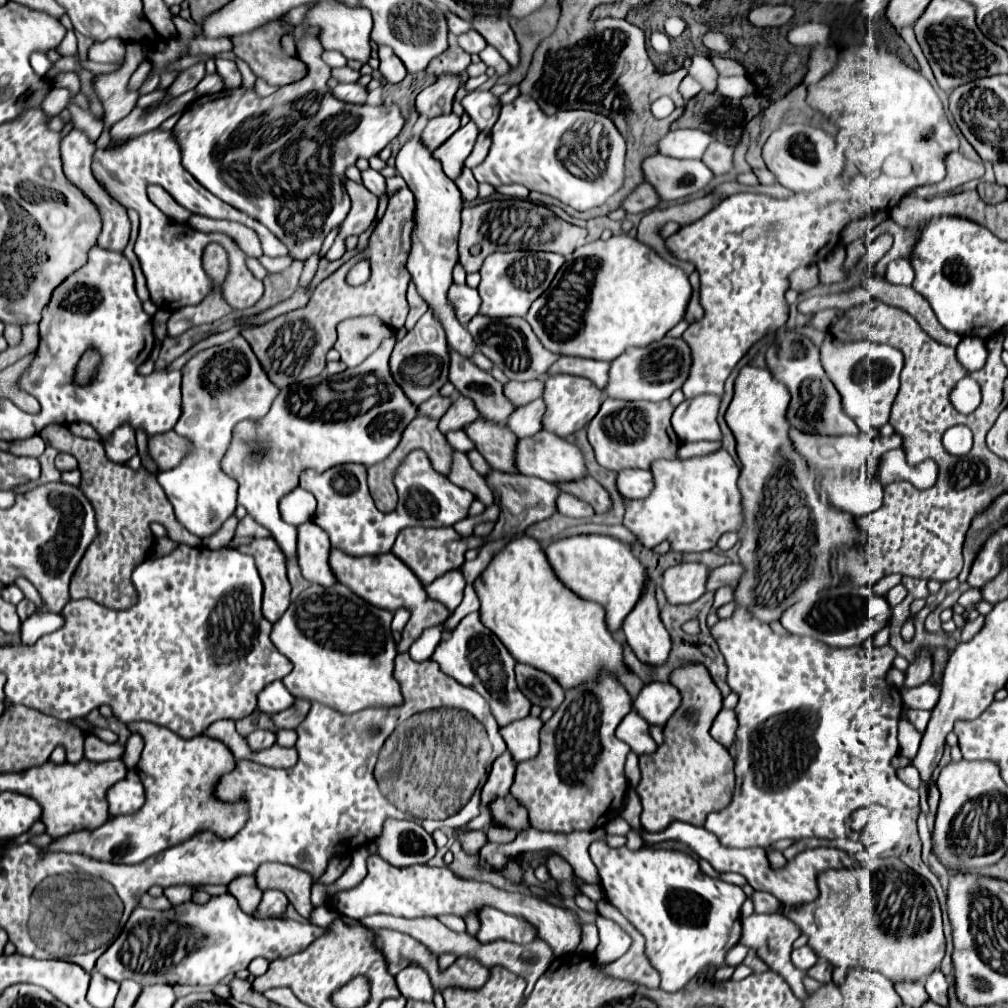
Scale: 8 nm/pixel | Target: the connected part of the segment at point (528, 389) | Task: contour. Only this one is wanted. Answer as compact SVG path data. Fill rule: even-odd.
M529 380L529 382L509 382L505 384L507 396L515 406L525 406L537 398L543 398L543 380Z

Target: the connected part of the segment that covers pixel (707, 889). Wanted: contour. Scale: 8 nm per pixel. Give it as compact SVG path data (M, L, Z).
M595 840L589 846L591 860L595 862L601 884L605 890L605 898L627 916L639 932L643 932L647 944L647 956L653 968L661 974L661 990L679 992L691 980L695 980L701 972L707 972L711 966L723 968L727 952L741 940L741 906L745 902L745 892L723 880L713 880L701 872L697 860L683 852L675 850L629 850L629 848L609 848L605 840Z

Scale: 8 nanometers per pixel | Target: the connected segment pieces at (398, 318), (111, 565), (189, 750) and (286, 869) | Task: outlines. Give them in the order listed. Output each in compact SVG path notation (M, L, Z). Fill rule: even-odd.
M401 188L389 198L387 212L371 232L367 246L349 262L345 262L337 272L327 276L311 292L311 300L307 306L277 316L263 326L241 330L241 336L251 344L255 356L259 358L263 370L267 372L273 384L277 384L279 388L287 388L295 382L319 376L325 368L325 354L335 344L335 326L345 318L375 314L391 328L401 328L405 324L409 312L405 290L411 280L405 262L411 250L413 228L415 228L415 196L409 192L409 188ZM359 260L369 260L371 278L361 286L351 286L347 284L345 276ZM311 332L315 332L315 348L311 348Z
M63 424L47 426L39 436L43 436L43 440L55 450L69 452L77 458L83 476L79 488L91 500L101 530L99 540L95 540L95 544L87 548L87 556L83 556L79 568L75 570L75 576L71 580L73 600L91 598L107 608L129 608L131 604L135 604L135 590L131 588L131 572L139 562L147 560L151 552L151 544L153 544L151 530L149 530L151 522L161 522L167 530L167 536L179 543L189 546L201 544L201 540L197 536L191 536L182 525L179 528L171 502L167 500L164 490L156 480L159 466L147 452L149 450L147 436L137 436L137 448L143 460L143 467L136 472L127 468L125 464L111 462L105 456L105 448L101 440L79 438Z
M135 722L129 724L131 732L139 732L145 740L145 748L141 760L137 764L137 772L143 780L147 800L139 812L129 816L109 818L103 826L95 830L77 830L65 836L55 838L49 846L41 848L43 854L51 852L67 852L67 854L83 854L103 862L119 862L119 864L139 864L147 856L159 854L163 848L171 848L201 830L213 830L221 838L235 836L239 828L247 822L247 808L243 802L225 804L213 798L213 788L219 776L231 772L235 768L235 760L231 750L209 736L181 738L173 730L151 724L151 722Z
M261 864L259 872L255 872L255 880L261 890L281 890L303 918L311 918L313 904L309 902L307 888L311 888L313 878L309 872L293 868L289 864Z

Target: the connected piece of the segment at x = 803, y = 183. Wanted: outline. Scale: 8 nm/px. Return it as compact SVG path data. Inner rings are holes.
M783 124L777 128L763 146L763 160L779 184L793 192L813 192L843 170L843 160L835 158L835 138L827 132L821 136L821 130L805 124Z

